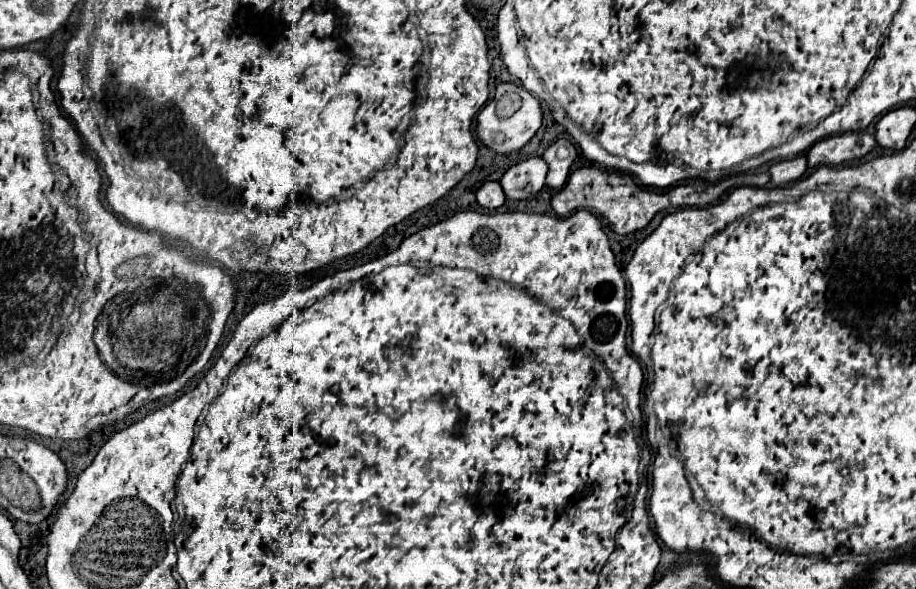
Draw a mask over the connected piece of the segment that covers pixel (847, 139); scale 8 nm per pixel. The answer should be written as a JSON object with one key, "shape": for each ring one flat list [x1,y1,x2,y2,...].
{"shape":[[847,132,847,134,823,138,815,146,811,146,811,150,807,152,809,168,819,164,837,166,843,162,859,160,865,154,869,154,875,146,877,146,875,136,865,132]]}

